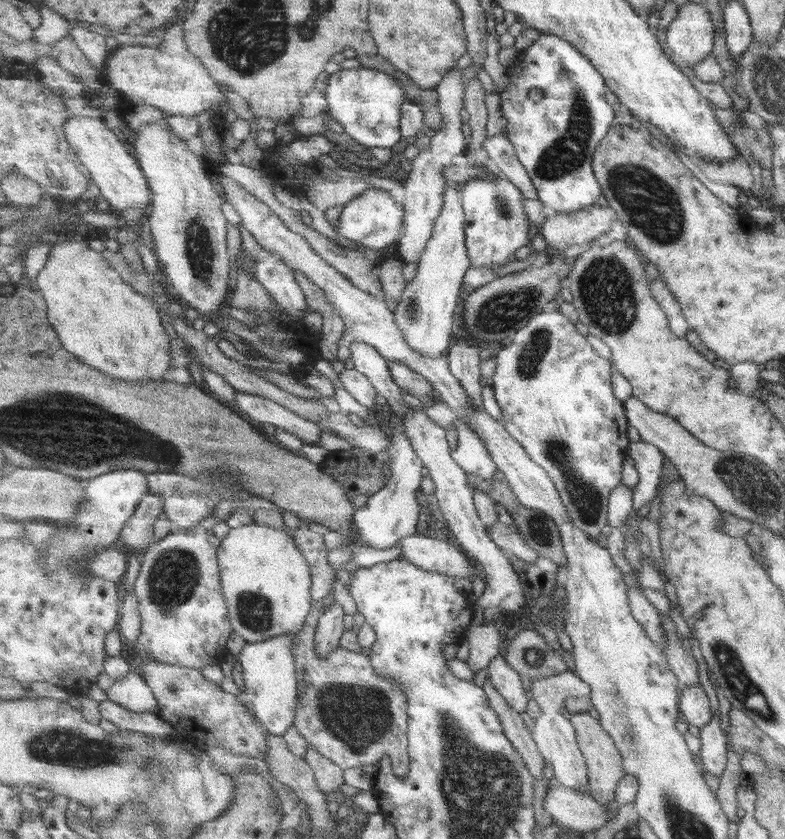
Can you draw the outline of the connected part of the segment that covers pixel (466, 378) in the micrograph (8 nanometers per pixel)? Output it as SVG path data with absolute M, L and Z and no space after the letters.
M459 338L458 341L449 348L445 354L450 364L452 373L465 388L470 402L480 408L483 408L483 386L481 386L481 349L482 345L471 344L465 338Z

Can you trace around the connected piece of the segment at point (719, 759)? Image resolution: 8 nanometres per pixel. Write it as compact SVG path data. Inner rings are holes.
M713 715L711 722L700 733L702 749L700 756L703 760L702 772L719 776L726 765L725 743L719 724L719 715Z

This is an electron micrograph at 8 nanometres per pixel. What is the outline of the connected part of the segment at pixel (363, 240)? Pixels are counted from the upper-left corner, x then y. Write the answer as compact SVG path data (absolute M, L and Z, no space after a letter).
M369 187L363 195L348 202L343 208L339 223L333 229L338 235L344 236L360 247L382 251L402 235L403 218L405 218L403 209L399 208L399 204L387 190Z

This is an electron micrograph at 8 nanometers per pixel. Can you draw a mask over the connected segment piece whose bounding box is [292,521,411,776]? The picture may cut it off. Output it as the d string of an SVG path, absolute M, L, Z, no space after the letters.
M300 522L292 532L295 546L301 550L310 564L312 574L312 604L308 620L294 639L295 666L299 682L298 711L294 727L323 756L338 764L343 770L379 764L385 756L393 760L397 776L410 773L411 761L408 740L409 699L399 683L391 677L381 677L371 665L371 658L358 652L334 651L321 657L315 646L320 616L323 614L324 598L331 593L335 570L330 565L327 544L322 536Z

